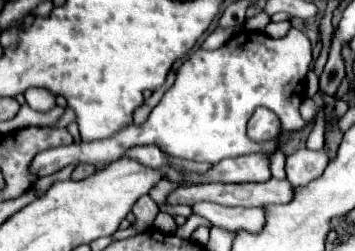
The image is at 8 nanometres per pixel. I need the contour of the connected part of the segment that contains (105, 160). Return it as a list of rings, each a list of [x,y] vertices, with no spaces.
[[[292,28],[284,38],[242,30],[216,50],[196,50],[178,68],[174,86],[162,96],[142,126],[130,124],[108,140],[94,140],[40,152],[32,162],[36,176],[48,176],[68,164],[108,166],[122,158],[134,146],[154,144],[162,152],[194,162],[216,164],[224,158],[236,158],[252,152],[274,152],[278,138],[254,142],[246,134],[246,124],[258,106],[266,106],[280,118],[282,132],[302,130],[308,122],[300,116],[300,104],[306,96],[306,74],[312,64],[310,40],[304,32]]]

